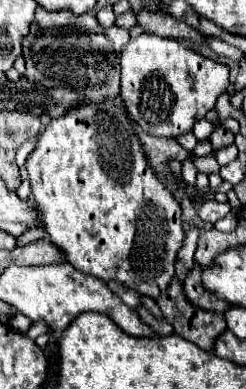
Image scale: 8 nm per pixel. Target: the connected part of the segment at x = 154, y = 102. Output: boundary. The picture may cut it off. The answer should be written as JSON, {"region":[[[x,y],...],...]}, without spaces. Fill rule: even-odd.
{"region":[[[141,33],[121,51],[121,97],[131,119],[147,133],[175,137],[191,131],[193,123],[205,117],[217,97],[229,85],[229,67],[185,49],[173,37]]]}

